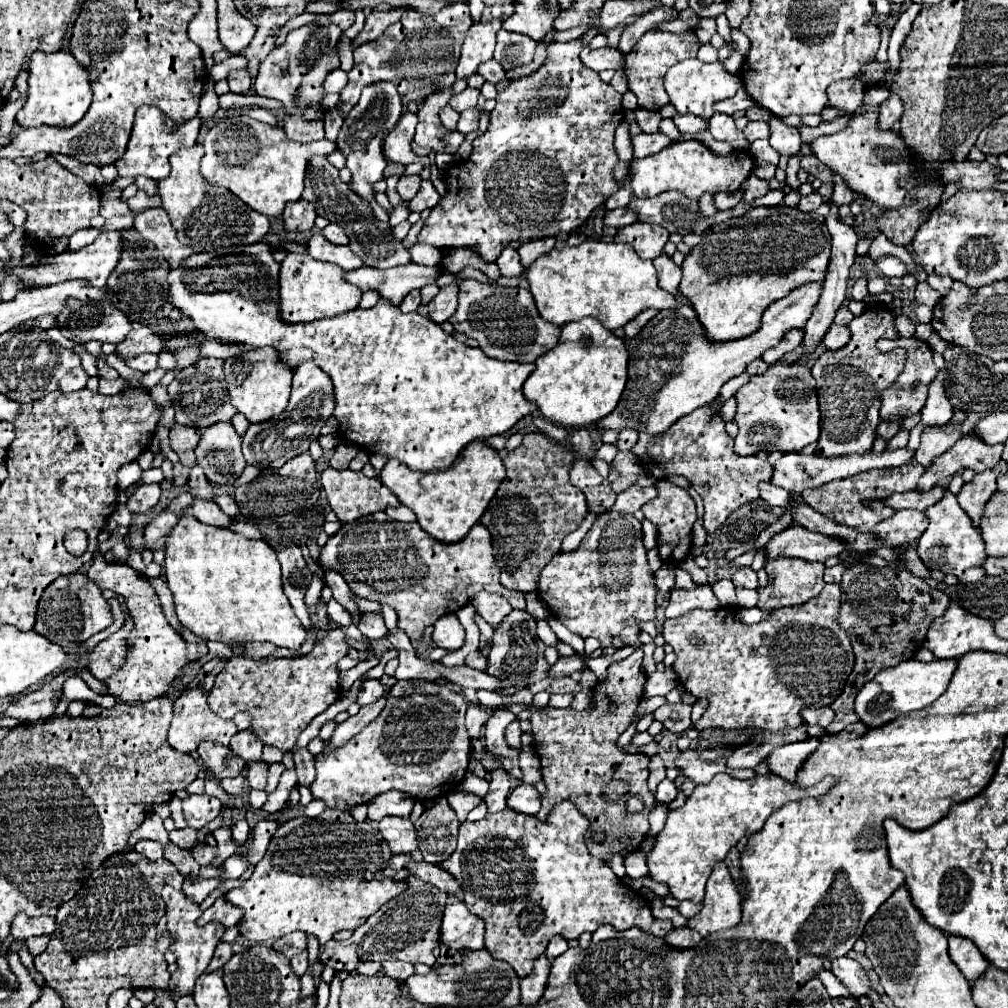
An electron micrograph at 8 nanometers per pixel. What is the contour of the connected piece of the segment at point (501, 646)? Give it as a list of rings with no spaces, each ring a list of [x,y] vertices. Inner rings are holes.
[[[514,609],[510,615],[504,617],[504,621],[494,631],[486,673],[504,681],[504,683],[500,683],[502,695],[510,697],[510,695],[518,693],[520,689],[546,679],[550,665],[544,659],[544,649],[546,649],[546,645],[536,635],[536,621],[530,617],[530,613]]]

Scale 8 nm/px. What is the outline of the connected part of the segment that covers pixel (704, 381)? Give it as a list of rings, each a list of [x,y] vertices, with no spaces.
[[[806,283],[794,289],[788,297],[772,303],[764,311],[762,327],[754,335],[734,343],[710,343],[702,335],[702,327],[688,303],[674,309],[662,309],[634,339],[626,343],[630,353],[626,389],[618,407],[606,415],[606,419],[600,419],[594,429],[598,433],[606,429],[634,429],[650,435],[668,431],[680,417],[714,401],[728,379],[744,373],[750,361],[758,359],[766,349],[778,345],[786,331],[802,329],[818,303],[820,291],[822,283]]]

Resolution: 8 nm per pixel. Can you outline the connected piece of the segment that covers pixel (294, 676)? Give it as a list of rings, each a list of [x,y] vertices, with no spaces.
[[[340,629],[326,631],[322,641],[318,641],[308,655],[296,659],[274,659],[260,663],[242,657],[244,647],[232,649],[236,655],[226,661],[226,669],[216,677],[214,689],[208,695],[208,705],[222,719],[232,719],[238,711],[248,713],[252,717],[250,731],[264,745],[290,751],[308,723],[316,715],[324,713],[342,695],[338,685],[338,661],[348,655],[350,647],[344,643],[344,633]]]

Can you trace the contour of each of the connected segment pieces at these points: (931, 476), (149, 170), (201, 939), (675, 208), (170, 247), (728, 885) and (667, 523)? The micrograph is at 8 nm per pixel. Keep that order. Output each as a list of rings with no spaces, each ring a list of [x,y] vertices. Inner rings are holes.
[[[968,433],[958,443],[954,443],[954,447],[950,447],[946,453],[932,459],[932,465],[918,479],[916,491],[930,491],[940,481],[946,481],[952,475],[956,475],[960,467],[972,469],[974,473],[992,469],[998,465],[1000,455],[1002,455],[1002,445],[986,447],[986,443],[978,443],[978,439],[970,439]]]
[[[142,105],[136,111],[136,121],[134,121],[134,129],[126,147],[124,157],[116,163],[116,169],[120,173],[120,177],[150,177],[154,181],[166,179],[170,175],[170,163],[168,157],[184,147],[192,147],[196,143],[198,131],[200,131],[202,119],[196,115],[194,119],[188,119],[186,123],[178,125],[178,123],[170,123],[168,115],[162,113],[158,107],[152,105]]]
[[[164,889],[162,891],[162,899],[166,903],[166,917],[168,917],[168,929],[172,933],[172,937],[176,939],[176,943],[170,945],[170,951],[174,951],[178,955],[178,969],[176,973],[172,973],[172,979],[168,983],[168,993],[170,993],[170,999],[176,1001],[184,995],[190,995],[194,991],[194,983],[196,979],[204,973],[204,969],[208,967],[212,955],[214,955],[214,949],[224,933],[224,927],[220,923],[208,923],[204,927],[198,927],[196,921],[198,917],[202,915],[202,909],[192,903],[182,891],[176,891],[176,889]]]
[[[666,191],[662,195],[656,195],[656,197],[650,197],[650,199],[638,199],[634,197],[630,201],[630,209],[636,209],[638,211],[638,221],[646,221],[646,223],[656,223],[656,225],[662,225],[666,227],[670,233],[680,233],[680,235],[688,235],[688,233],[696,233],[696,235],[702,235],[706,233],[710,227],[722,223],[722,221],[728,221],[732,217],[742,217],[746,215],[746,211],[754,209],[754,207],[774,207],[774,205],[780,205],[784,199],[784,193],[782,191],[768,191],[764,197],[758,197],[754,199],[752,203],[738,203],[736,207],[728,209],[728,211],[716,211],[712,217],[704,217],[698,209],[698,199],[690,199],[686,195],[682,195],[680,191]]]
[[[162,207],[146,209],[146,211],[138,213],[134,227],[146,241],[152,241],[156,245],[156,249],[162,251],[162,255],[170,263],[170,267],[180,267],[180,263],[184,259],[188,259],[192,253],[192,249],[178,243],[176,231]]]
[[[718,863],[714,867],[714,873],[710,875],[705,887],[705,895],[702,902],[702,911],[678,923],[680,927],[690,927],[706,937],[712,931],[730,929],[740,923],[742,919],[742,897],[738,889],[734,887],[734,881],[730,877],[730,871],[724,867],[724,863]]]
[[[660,479],[656,483],[658,499],[652,499],[642,507],[644,517],[658,527],[658,553],[664,561],[664,567],[678,567],[692,551],[692,525],[696,523],[696,505],[694,499],[686,493],[686,489],[670,483],[668,479]]]

